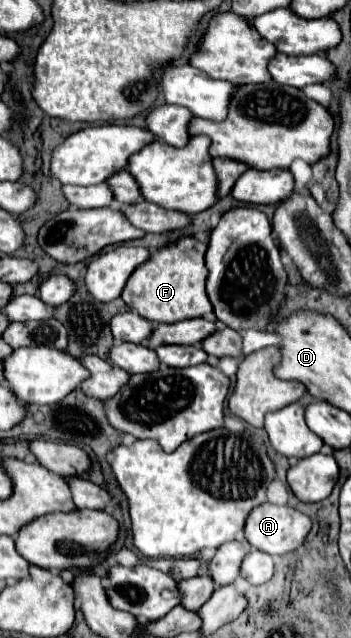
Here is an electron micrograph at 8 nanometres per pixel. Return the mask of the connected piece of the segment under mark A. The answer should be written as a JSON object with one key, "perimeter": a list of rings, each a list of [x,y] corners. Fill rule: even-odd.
{"perimeter":[[[269,502],[253,508],[247,516],[247,522],[245,522],[245,538],[249,540],[249,544],[261,552],[271,554],[271,556],[281,556],[281,554],[297,550],[303,544],[309,530],[311,530],[309,516],[305,516],[303,512],[297,512],[295,508],[275,506]]]}

